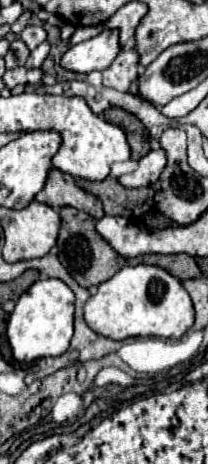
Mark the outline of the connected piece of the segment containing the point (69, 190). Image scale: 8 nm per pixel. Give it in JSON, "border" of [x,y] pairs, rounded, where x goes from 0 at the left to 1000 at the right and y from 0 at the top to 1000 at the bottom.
{"border":[[[250,364],[231,373],[231,390],[212,399],[212,407],[173,420],[173,433],[221,438],[260,450],[288,446],[365,446],[385,455],[433,459],[452,472],[490,472],[500,468],[500,450],[490,450],[490,433],[433,416],[413,416],[404,407],[385,407],[356,390],[346,377],[298,373],[288,364]]]}

